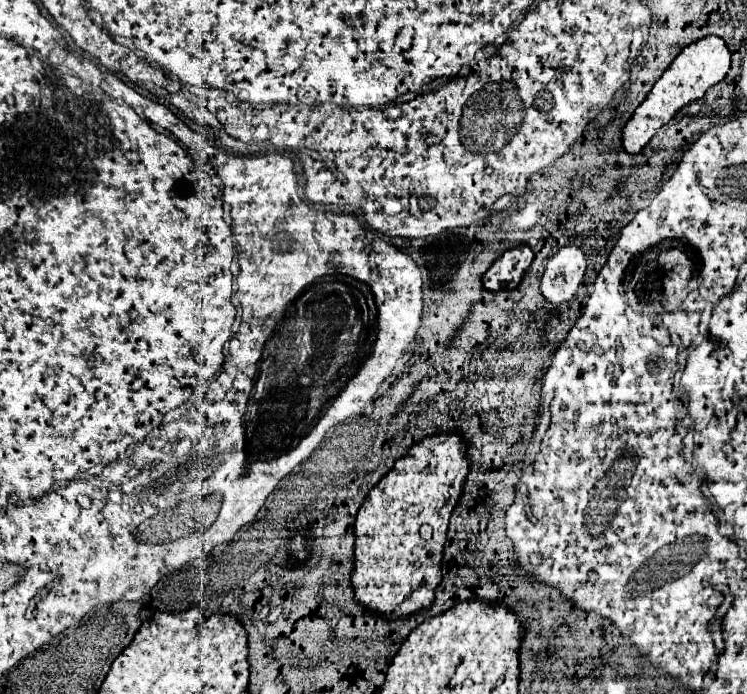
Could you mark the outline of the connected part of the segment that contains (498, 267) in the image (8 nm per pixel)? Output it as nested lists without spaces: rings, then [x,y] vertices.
[[[518,245],[514,249],[504,251],[492,263],[492,267],[484,273],[484,277],[482,277],[484,287],[490,291],[514,289],[520,283],[520,279],[524,277],[532,259],[534,259],[534,253],[528,245]]]

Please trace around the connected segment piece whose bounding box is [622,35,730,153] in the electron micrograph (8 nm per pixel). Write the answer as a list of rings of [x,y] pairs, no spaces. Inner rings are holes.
[[[708,35],[698,39],[694,45],[682,49],[682,53],[672,61],[672,65],[662,73],[662,77],[654,83],[648,97],[634,111],[630,121],[622,131],[622,145],[628,153],[640,153],[642,147],[656,135],[660,127],[664,127],[684,105],[704,97],[704,93],[720,83],[730,69],[730,51],[724,39],[716,35]]]

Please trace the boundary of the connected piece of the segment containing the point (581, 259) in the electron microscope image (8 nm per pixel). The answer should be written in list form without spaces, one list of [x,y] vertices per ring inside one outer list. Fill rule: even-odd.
[[[566,245],[548,261],[542,275],[542,295],[546,301],[558,305],[570,301],[584,277],[586,257],[578,245]]]

